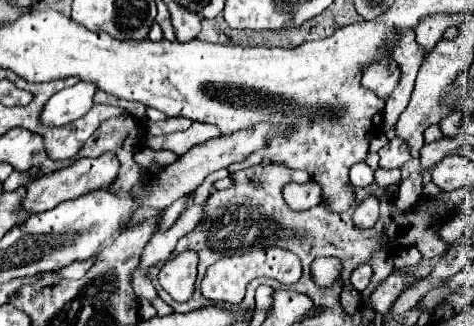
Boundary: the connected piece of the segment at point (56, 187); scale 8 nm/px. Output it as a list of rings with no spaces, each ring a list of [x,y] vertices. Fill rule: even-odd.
[[[104,153],[98,159],[78,159],[76,163],[58,169],[56,173],[48,173],[48,177],[38,177],[34,179],[26,189],[26,199],[24,199],[24,207],[30,213],[42,213],[48,209],[54,209],[58,203],[68,201],[68,199],[76,199],[84,193],[96,191],[100,187],[110,187],[112,181],[116,179],[116,173],[120,169],[120,161],[114,153]]]

